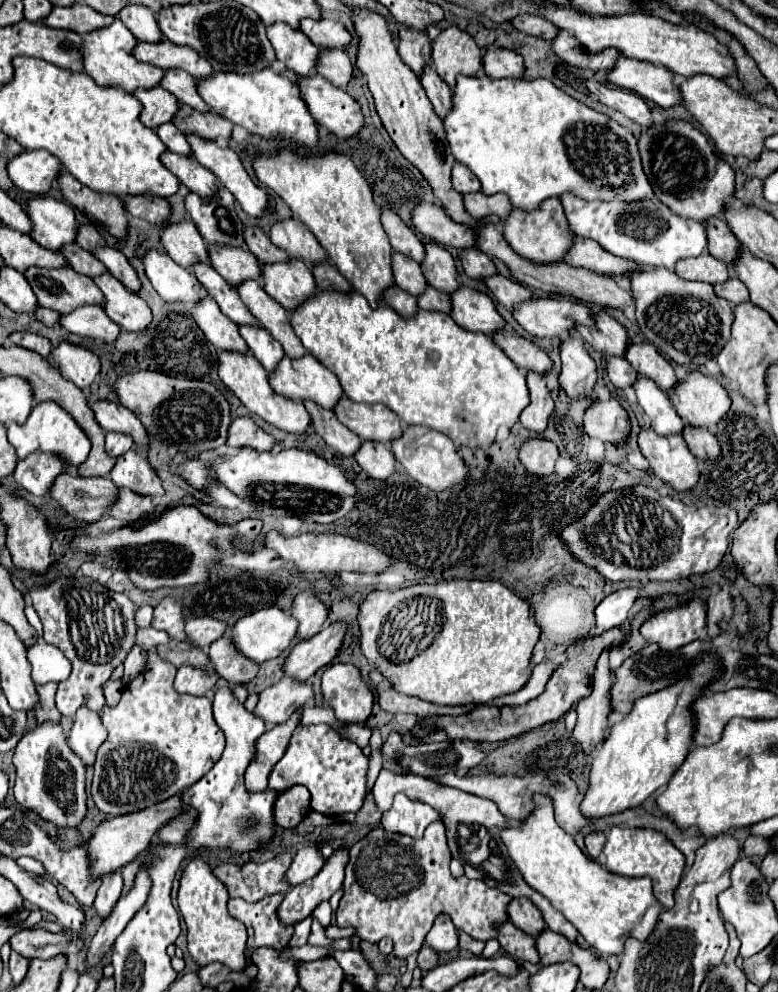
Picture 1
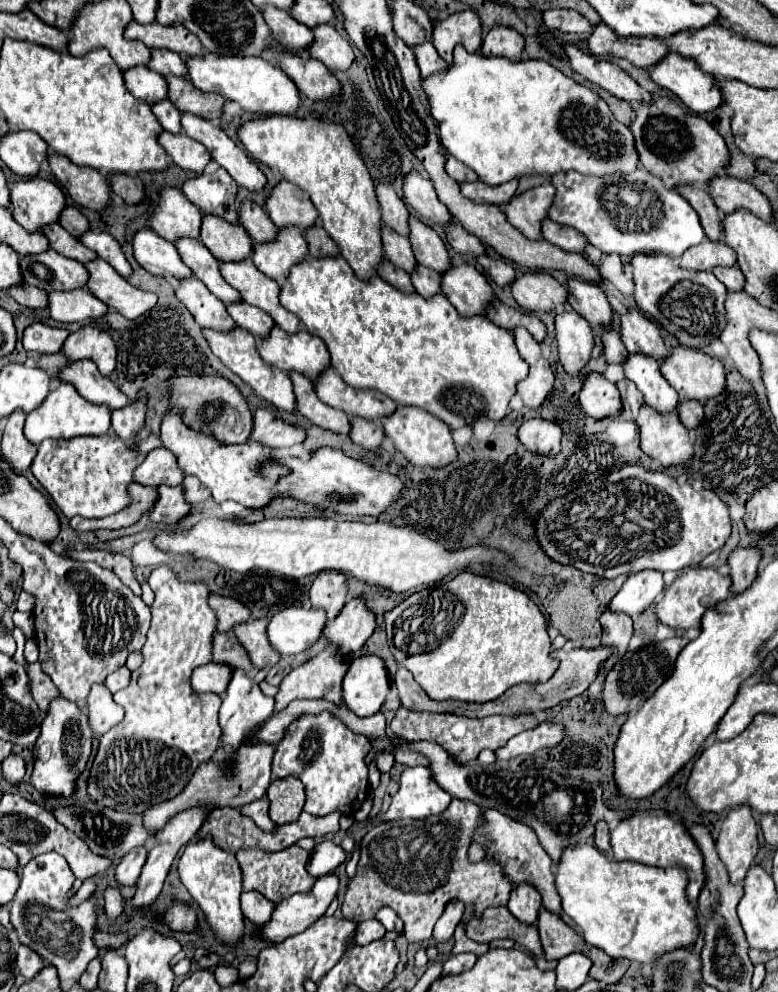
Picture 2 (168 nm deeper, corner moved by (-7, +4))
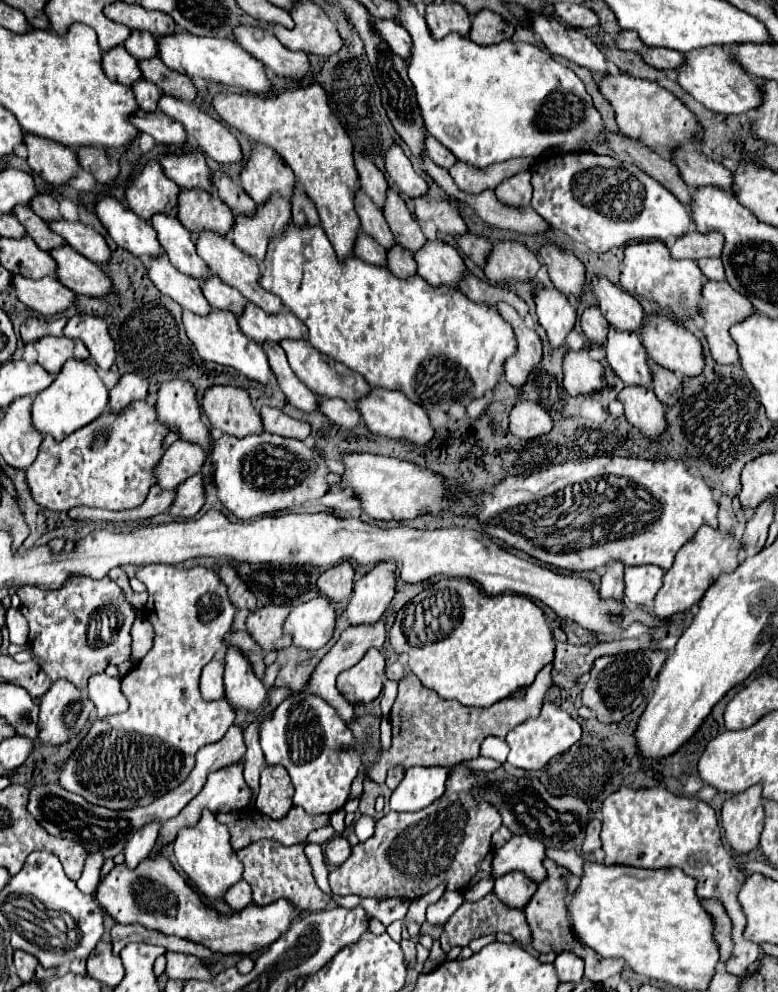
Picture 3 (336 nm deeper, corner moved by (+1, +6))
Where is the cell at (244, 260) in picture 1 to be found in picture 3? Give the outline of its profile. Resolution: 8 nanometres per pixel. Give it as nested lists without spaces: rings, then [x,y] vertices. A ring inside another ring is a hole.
[[[181,190],[177,220],[193,234],[207,228],[227,236],[233,226],[233,212],[217,194],[205,190]]]

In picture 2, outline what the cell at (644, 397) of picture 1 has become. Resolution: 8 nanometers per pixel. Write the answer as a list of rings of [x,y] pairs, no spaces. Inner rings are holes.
[[[631,354],[623,366],[625,376],[635,382],[635,386],[643,392],[645,404],[655,408],[657,412],[675,412],[679,406],[679,394],[669,386],[663,378],[659,364],[653,358]]]

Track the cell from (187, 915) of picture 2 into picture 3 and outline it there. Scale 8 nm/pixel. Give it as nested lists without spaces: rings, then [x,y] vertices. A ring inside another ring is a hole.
[[[161,854],[145,858],[137,868],[125,868],[117,864],[105,878],[101,878],[97,892],[97,904],[119,924],[141,924],[149,930],[159,930],[167,936],[179,936],[207,946],[221,954],[251,954],[273,944],[285,934],[291,922],[299,916],[299,910],[285,900],[277,900],[269,906],[249,904],[233,914],[219,914],[215,908],[203,904],[199,894],[187,884],[187,880],[171,866]]]

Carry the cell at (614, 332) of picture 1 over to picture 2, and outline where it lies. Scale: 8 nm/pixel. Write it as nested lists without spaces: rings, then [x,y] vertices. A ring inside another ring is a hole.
[[[571,278],[569,280],[569,304],[591,326],[597,326],[603,330],[613,326],[611,304],[607,302],[607,296],[597,284]]]

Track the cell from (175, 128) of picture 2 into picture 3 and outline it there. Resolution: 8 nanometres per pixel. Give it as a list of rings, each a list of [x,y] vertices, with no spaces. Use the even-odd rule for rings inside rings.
[[[141,78],[131,86],[131,90],[135,94],[135,100],[137,100],[139,108],[143,108],[145,112],[155,112],[159,108],[157,100],[161,98],[161,90],[153,82]]]

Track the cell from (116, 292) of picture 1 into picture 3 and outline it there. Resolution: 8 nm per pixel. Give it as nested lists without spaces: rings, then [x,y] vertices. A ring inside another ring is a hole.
[[[71,246],[55,248],[49,254],[57,264],[57,280],[75,294],[105,296],[109,292],[111,280],[105,276],[105,272]]]

